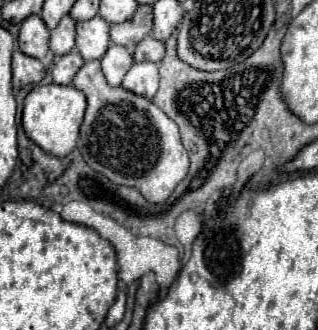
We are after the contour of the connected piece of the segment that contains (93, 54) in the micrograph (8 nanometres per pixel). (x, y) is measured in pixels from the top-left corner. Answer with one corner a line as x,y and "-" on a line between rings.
94,16
92,20
78,22
78,52
84,60
100,60
110,44
110,24
102,20
102,16

